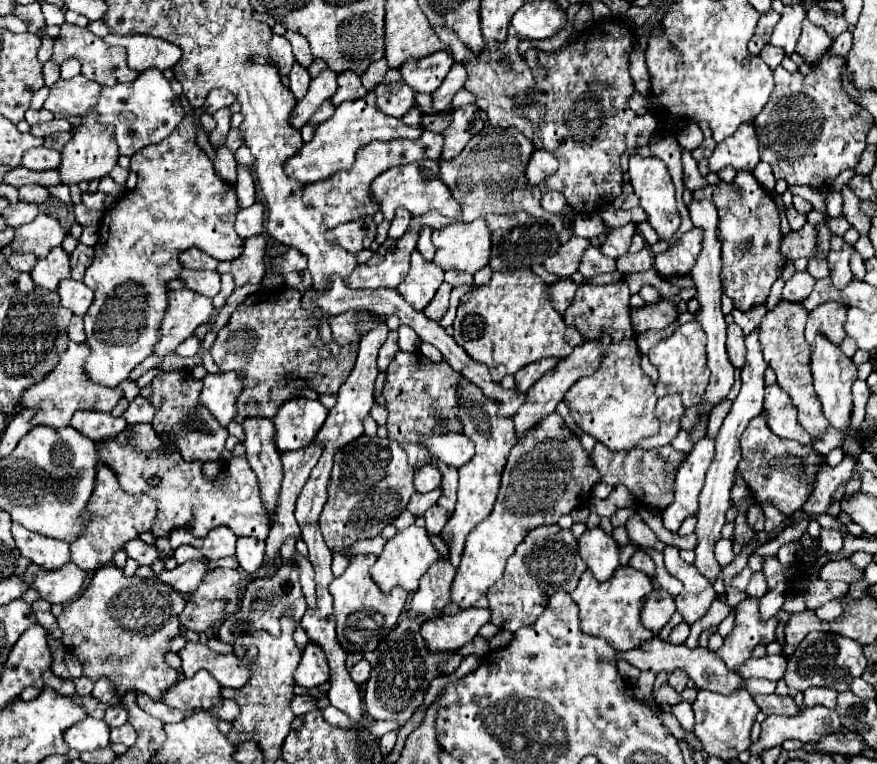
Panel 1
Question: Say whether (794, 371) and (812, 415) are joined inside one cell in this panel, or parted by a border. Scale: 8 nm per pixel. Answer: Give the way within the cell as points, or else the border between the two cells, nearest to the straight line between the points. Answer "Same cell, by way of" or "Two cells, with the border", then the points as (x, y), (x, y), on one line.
Same cell, by way of (799, 394)

